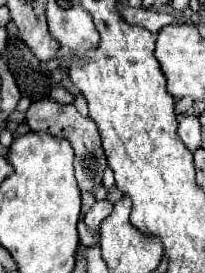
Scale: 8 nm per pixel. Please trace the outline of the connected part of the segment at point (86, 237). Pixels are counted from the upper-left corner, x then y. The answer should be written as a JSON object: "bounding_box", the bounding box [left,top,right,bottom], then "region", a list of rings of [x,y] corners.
{"bounding_box":[79,221,99,245],"region":[[[83,221],[79,223],[79,235],[81,235],[81,243],[83,243],[83,245],[95,245],[95,243],[99,241],[97,231],[89,231]]]}

